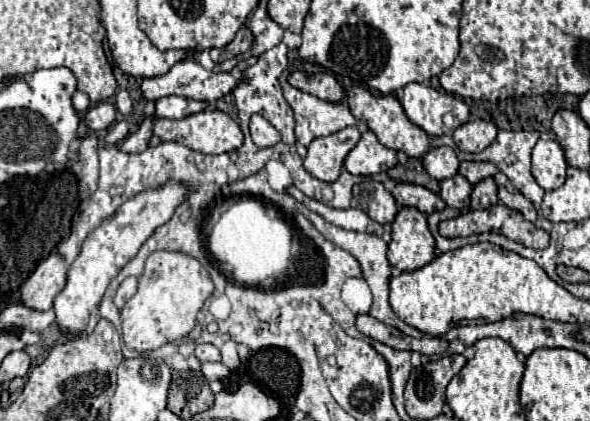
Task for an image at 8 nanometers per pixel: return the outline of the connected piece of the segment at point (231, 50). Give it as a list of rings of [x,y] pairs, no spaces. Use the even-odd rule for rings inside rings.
[[[242,26],[242,28],[236,32],[236,38],[234,38],[228,46],[224,46],[224,48],[220,48],[220,50],[210,50],[210,56],[212,56],[214,62],[224,62],[224,60],[228,60],[228,58],[234,58],[234,56],[238,56],[238,54],[248,52],[250,46],[252,46],[252,40],[254,40],[254,36],[252,36],[250,28],[248,28],[248,26]]]

